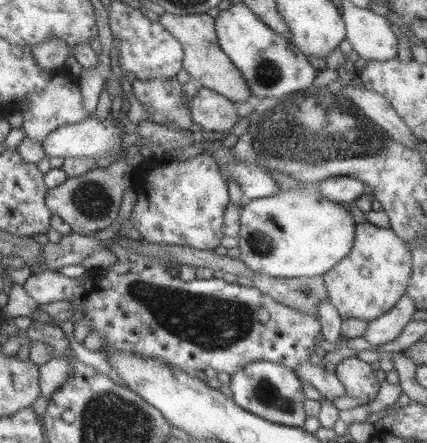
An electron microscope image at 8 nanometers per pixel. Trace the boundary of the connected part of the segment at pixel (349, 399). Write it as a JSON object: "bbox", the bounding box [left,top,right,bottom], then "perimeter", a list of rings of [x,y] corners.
{"bbox":[330,358,380,410],"perimeter":[[[347,358],[337,363],[334,374],[345,390],[341,398],[331,399],[330,403],[337,410],[367,404],[380,387],[370,364],[357,358]]]}

